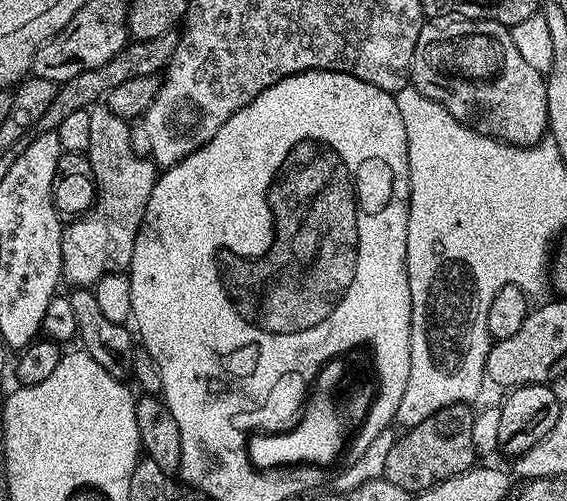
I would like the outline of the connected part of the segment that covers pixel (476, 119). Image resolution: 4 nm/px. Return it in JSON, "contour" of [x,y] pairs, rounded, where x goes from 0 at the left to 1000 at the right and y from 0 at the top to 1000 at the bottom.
{"contour":[[[781,36],[772,44],[748,46],[728,100],[723,166],[750,196],[767,200],[799,228],[824,255],[850,271],[871,271],[891,287],[935,291],[949,287],[966,269],[961,220],[961,152],[940,140],[905,92],[899,54],[868,40],[818,40]]]}

